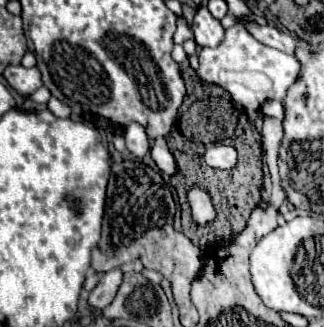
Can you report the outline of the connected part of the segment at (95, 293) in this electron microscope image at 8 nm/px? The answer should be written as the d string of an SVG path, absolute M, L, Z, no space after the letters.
M111 270L111 272L105 272L99 280L99 284L91 290L89 294L89 306L91 308L97 308L97 310L103 310L105 306L109 306L119 290L119 284L123 280L123 274L121 270Z

